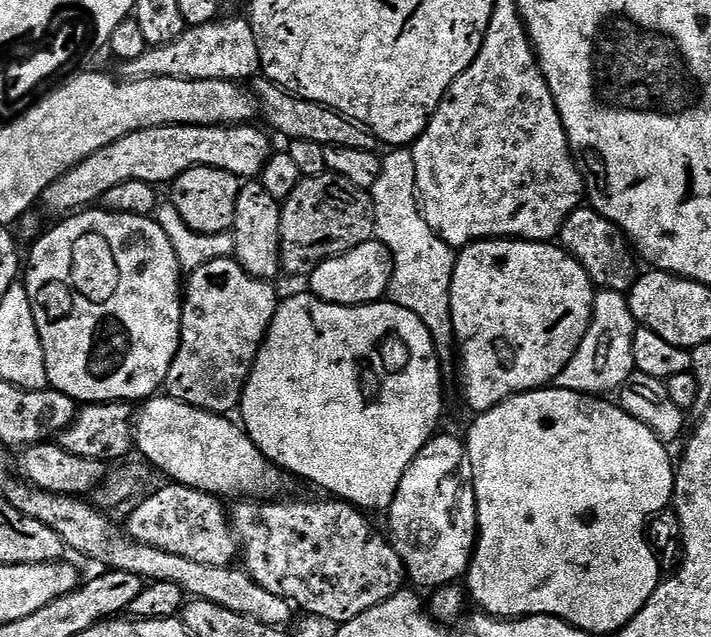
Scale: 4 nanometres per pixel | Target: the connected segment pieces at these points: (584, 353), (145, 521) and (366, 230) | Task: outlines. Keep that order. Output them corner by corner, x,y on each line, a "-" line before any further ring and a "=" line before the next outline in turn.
596,292
596,300
592,304
592,321
578,346
578,350
570,358
570,362
558,374
555,387
571,392
585,394
615,393
636,371
634,362
634,334
638,325
630,314
628,297
622,292
=
175,482
165,483
165,488
157,490
153,496
148,496
128,516
126,531
133,540
146,546
154,546
158,550
166,550
166,554
178,554
181,558
190,558
190,562
202,562
202,566
235,565
238,560
238,541
232,531
229,509
224,509
225,501
218,496
212,496
202,490
194,490
185,484
=
305,176
280,210
280,267
292,276
311,277
322,262
346,254
376,234
372,197
346,178

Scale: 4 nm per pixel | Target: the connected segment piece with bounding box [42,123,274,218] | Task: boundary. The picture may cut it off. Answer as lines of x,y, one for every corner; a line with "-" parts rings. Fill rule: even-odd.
251,123
247,124
219,124
218,126
186,126
185,124
175,124
174,126
162,126
161,128
147,128
141,132
130,134
126,138
118,138
118,142
110,142
110,146
102,146
90,158
86,158
78,166
74,166
60,180
55,180
42,197
42,205
48,212
57,212
57,217
64,218
77,210
87,209
92,204
99,201
106,194
106,190
114,190
122,182
137,180
146,182
153,186
171,185
172,181
179,178
183,172
198,166
207,168
217,168
226,170
230,174
241,178
256,178
263,172
268,157
274,151
274,145
268,141
267,131
259,132
252,128

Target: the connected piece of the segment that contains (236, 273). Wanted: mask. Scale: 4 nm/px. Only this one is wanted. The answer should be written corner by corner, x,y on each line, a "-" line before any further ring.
234,258
206,262
206,266
187,277
186,287
182,292
180,345
163,382
167,395
173,396
178,402
201,408
203,412
232,414
239,409
244,384
276,313
278,295
272,287
269,281
255,280
250,274
246,274
246,270
242,270
242,266

